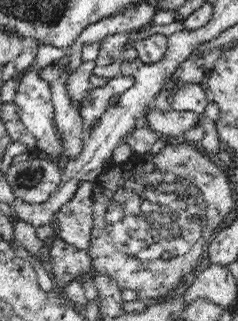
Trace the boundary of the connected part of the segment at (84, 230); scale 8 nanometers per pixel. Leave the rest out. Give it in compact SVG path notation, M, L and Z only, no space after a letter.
M81 182L79 191L55 216L57 237L66 240L78 250L90 248L90 237L94 226L92 218L92 195L94 184Z

